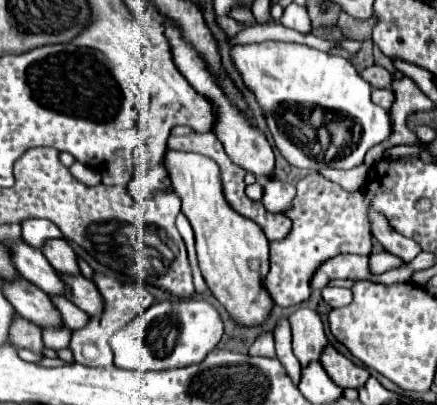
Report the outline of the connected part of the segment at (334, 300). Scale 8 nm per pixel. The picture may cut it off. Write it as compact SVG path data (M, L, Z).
M324 288L322 290L322 298L332 306L332 308L340 308L340 306L348 306L352 302L352 292L344 290L344 288Z

